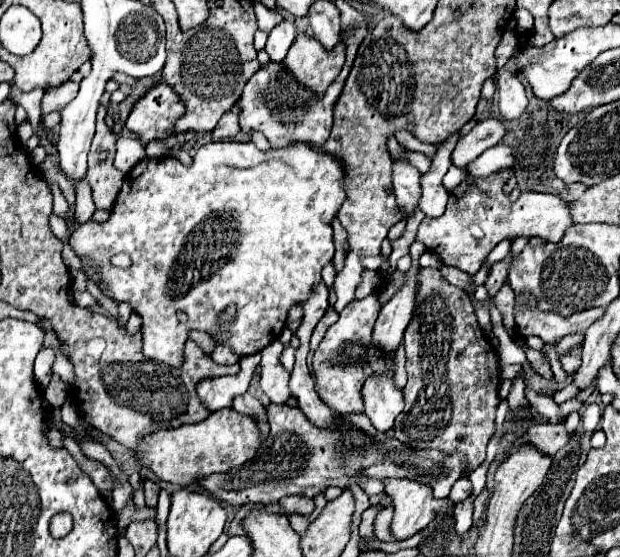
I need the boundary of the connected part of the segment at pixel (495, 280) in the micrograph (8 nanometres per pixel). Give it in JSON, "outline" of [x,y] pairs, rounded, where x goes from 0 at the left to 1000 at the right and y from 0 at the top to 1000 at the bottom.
{"outline":[[[818,460],[808,470],[792,478],[792,488],[782,503],[782,517],[785,517],[789,531],[798,531],[798,524],[808,517],[808,510],[818,503],[818,485],[824,481],[824,470],[831,470],[831,460]]]}

